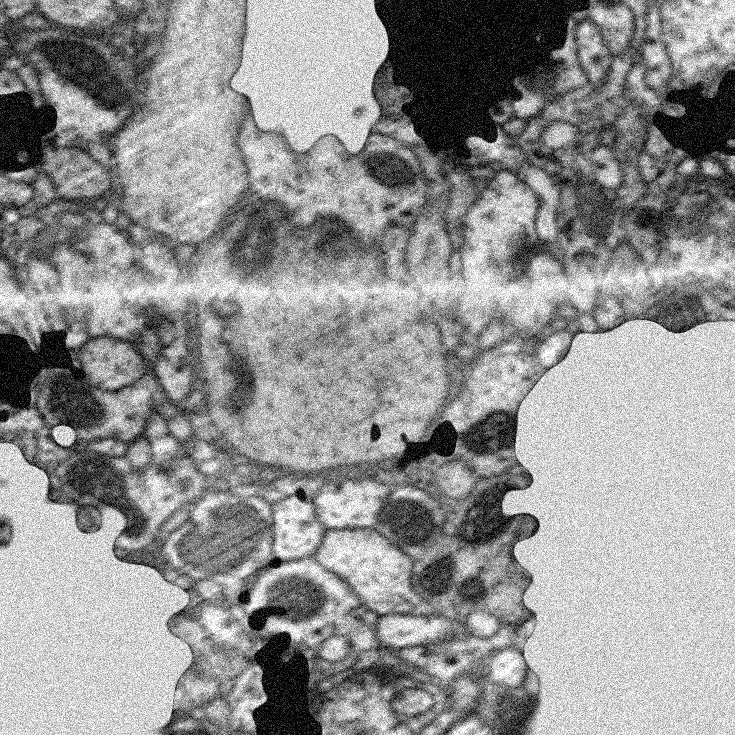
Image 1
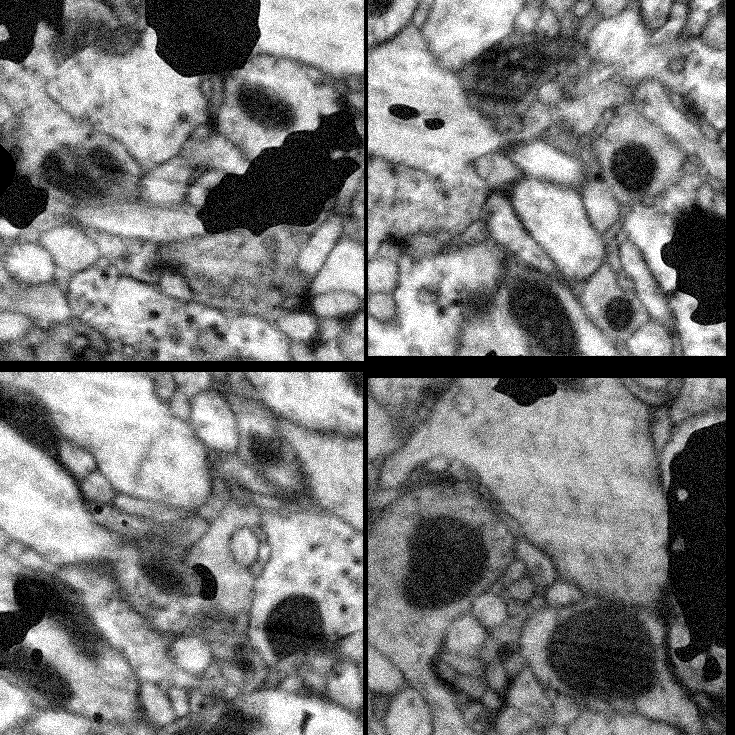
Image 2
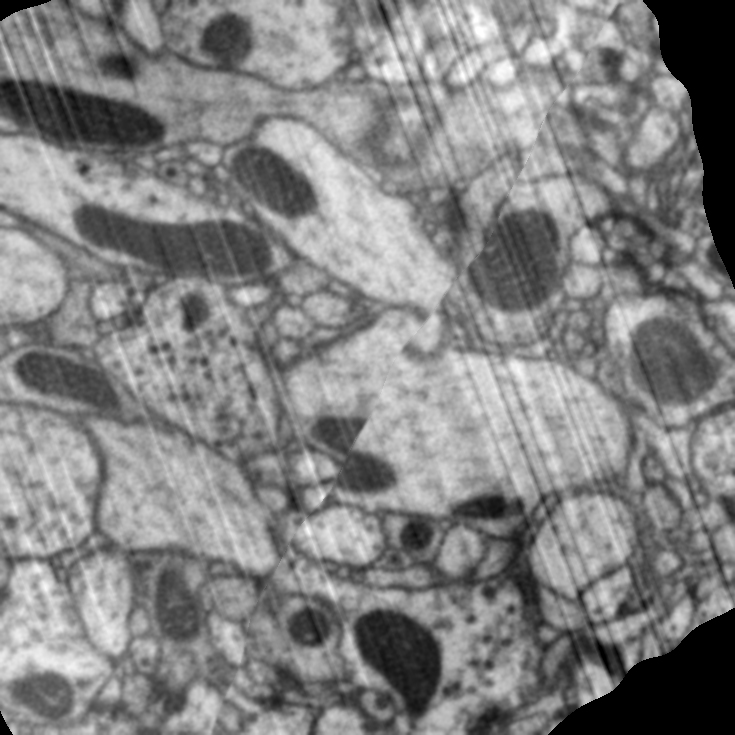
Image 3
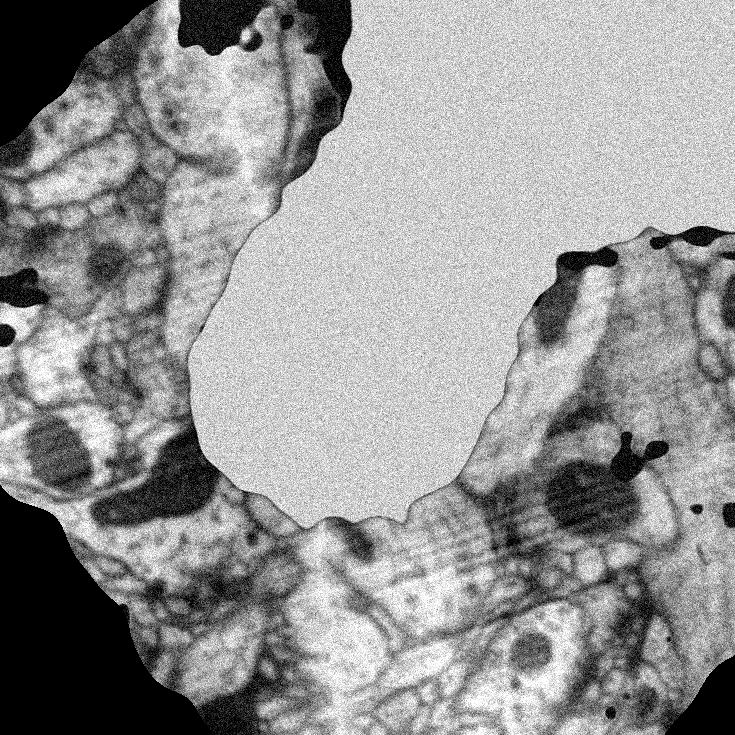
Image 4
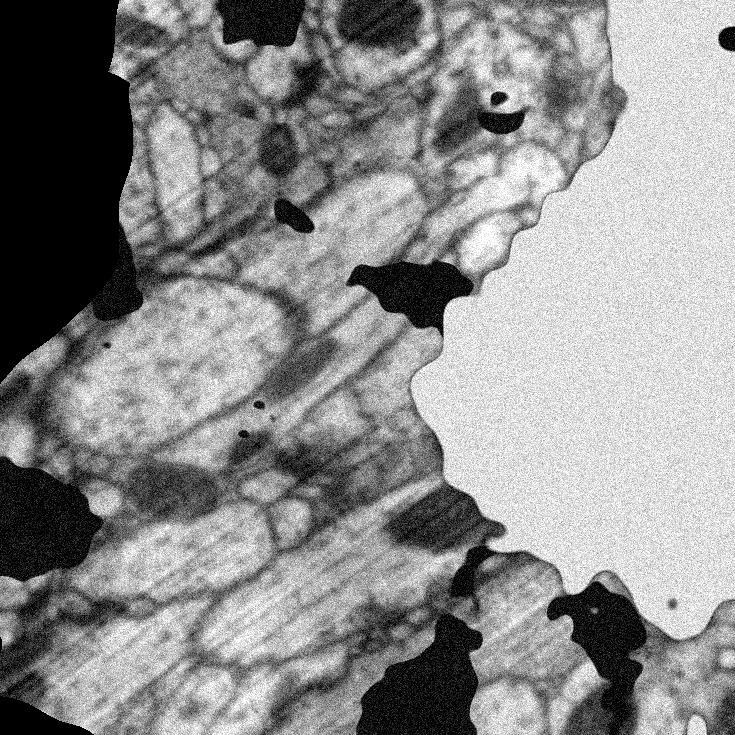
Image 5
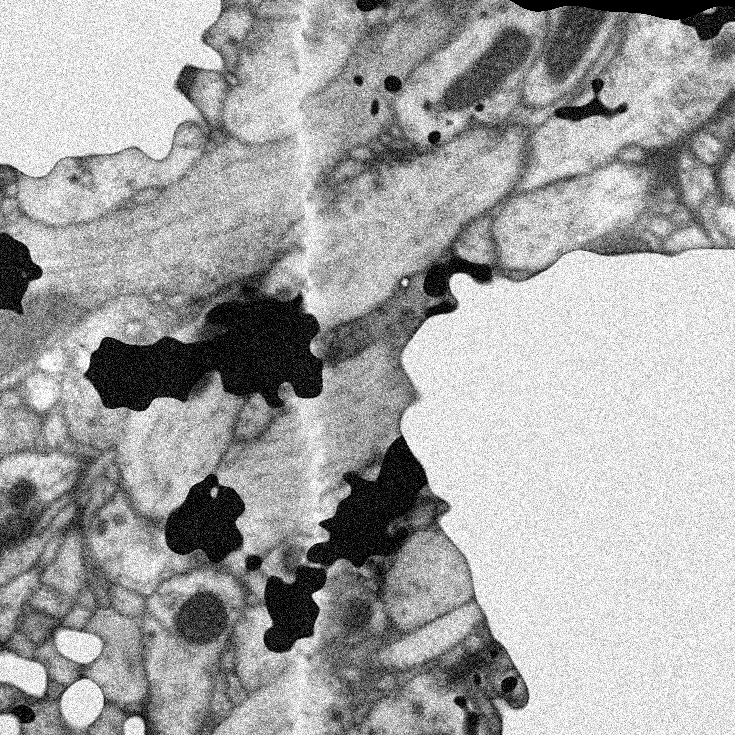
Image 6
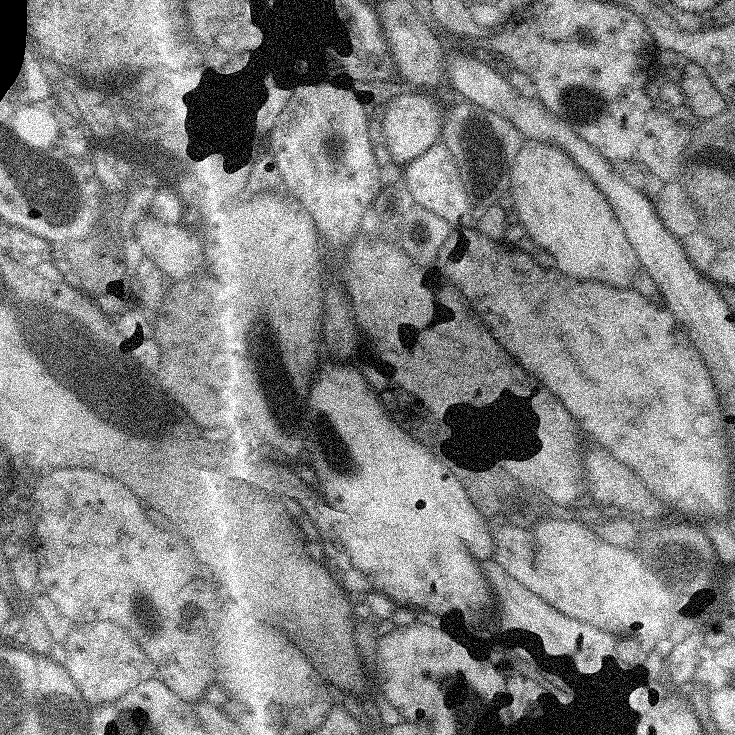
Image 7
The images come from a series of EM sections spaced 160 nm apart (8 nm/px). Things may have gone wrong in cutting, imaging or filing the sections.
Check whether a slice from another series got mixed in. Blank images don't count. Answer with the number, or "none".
1

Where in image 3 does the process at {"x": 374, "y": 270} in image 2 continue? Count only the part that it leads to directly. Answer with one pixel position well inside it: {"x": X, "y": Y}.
{"x": 291, "y": 323}

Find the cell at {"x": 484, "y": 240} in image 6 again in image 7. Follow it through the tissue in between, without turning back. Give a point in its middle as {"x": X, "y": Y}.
{"x": 515, "y": 541}

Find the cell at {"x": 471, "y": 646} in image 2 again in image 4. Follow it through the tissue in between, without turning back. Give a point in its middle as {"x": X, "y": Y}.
{"x": 620, "y": 555}

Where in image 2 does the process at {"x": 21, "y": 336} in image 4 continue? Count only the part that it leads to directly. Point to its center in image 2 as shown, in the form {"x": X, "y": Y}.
{"x": 624, "y": 39}

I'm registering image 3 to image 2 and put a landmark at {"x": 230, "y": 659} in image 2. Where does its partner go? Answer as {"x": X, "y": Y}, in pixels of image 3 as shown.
{"x": 198, "y": 235}

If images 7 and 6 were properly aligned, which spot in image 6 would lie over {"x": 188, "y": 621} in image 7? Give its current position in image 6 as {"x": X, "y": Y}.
{"x": 205, "y": 91}

